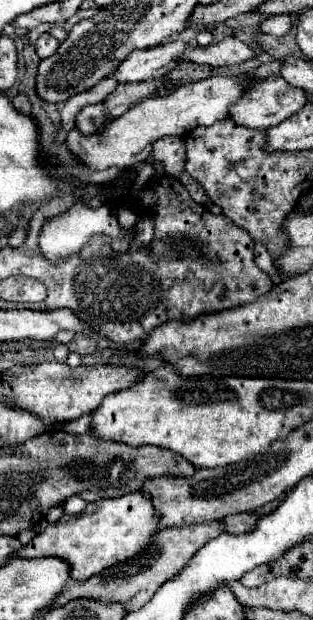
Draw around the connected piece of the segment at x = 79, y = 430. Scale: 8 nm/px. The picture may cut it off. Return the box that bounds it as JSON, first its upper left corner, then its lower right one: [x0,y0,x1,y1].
[60,414,90,434]

